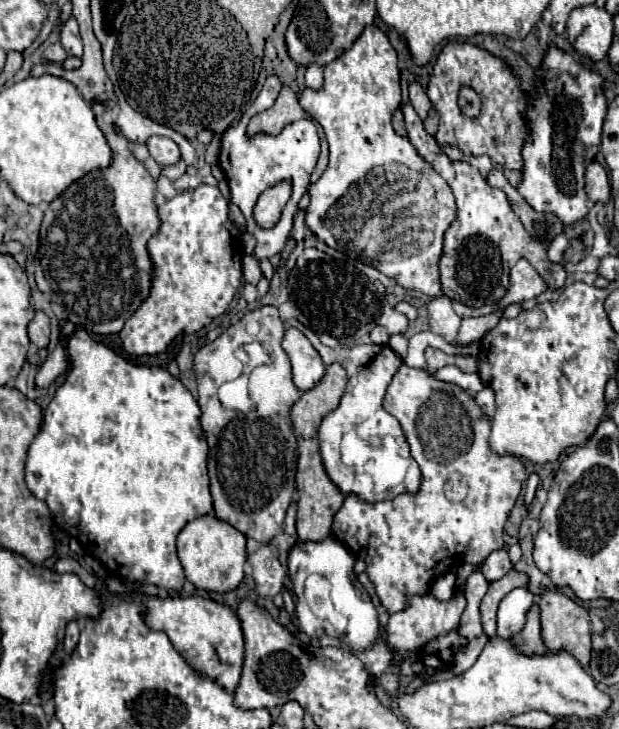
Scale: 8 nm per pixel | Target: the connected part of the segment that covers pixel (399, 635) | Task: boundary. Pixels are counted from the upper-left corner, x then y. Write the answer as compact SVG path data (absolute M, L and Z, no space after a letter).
M431 594L427 598L411 598L411 606L407 610L401 610L399 614L393 614L387 622L387 650L391 652L393 662L407 660L413 654L421 652L421 646L425 646L429 640L435 640L439 636L447 636L459 626L461 612L465 608L465 596L455 594L447 602L439 602Z

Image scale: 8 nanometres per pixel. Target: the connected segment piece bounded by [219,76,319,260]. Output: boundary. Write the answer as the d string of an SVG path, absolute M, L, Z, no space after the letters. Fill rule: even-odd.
M269 76L267 82L263 84L257 100L251 104L251 108L243 114L243 118L239 120L237 126L229 126L221 138L221 154L219 154L219 168L223 170L229 190L231 190L231 202L237 204L247 220L247 232L255 236L257 246L255 246L255 256L257 260L263 258L271 258L275 254L281 254L281 250L285 248L291 228L293 228L293 216L297 212L297 204L301 200L301 196L307 192L309 188L309 178L315 170L317 158L319 158L319 136L317 136L317 128L313 124L313 120L297 120L287 124L277 136L259 132L259 134L247 134L247 124L249 120L271 108L273 102L277 100L277 94L281 90L281 80L277 76ZM279 182L289 182L293 186L291 198L281 214L281 220L277 222L275 228L271 230L263 230L253 222L253 206L257 202L257 198L269 188L275 186Z

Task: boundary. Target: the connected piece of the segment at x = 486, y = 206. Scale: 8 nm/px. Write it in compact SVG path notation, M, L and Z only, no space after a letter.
M403 104L401 112L405 116L405 126L407 126L411 144L449 182L449 186L455 194L455 200L457 200L457 218L451 222L451 226L445 232L443 256L439 260L443 294L451 300L457 300L457 302L469 306L469 308L497 304L505 296L505 290L509 284L509 270L513 264L517 264L519 258L529 260L533 264L533 268L549 284L551 290L561 288L565 284L563 266L549 262L549 258L547 258L549 242L533 238L523 228L521 220L511 210L503 190L489 186L487 180L479 174L479 170L473 164L461 162L461 160L451 160L443 152L443 146L425 132L423 122L419 120L419 116L411 108L411 104Z

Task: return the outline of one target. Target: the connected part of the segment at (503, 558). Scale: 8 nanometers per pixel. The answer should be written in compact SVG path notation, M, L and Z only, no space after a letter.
M495 550L495 552L491 552L485 558L485 562L481 564L481 572L483 572L483 576L487 578L489 584L497 582L499 578L503 578L511 568L513 568L513 564L511 564L511 560L507 556L507 550Z

